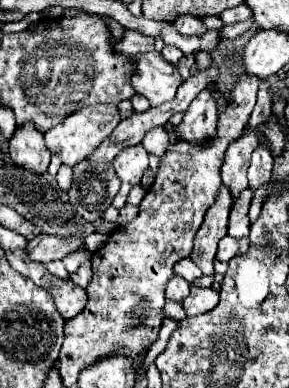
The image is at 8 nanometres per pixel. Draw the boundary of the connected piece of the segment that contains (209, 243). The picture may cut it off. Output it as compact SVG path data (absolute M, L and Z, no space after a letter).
M220 187L216 195L216 203L208 209L208 215L204 217L204 227L196 233L196 243L190 259L202 269L204 275L214 275L214 255L218 241L226 235L228 225L228 213L232 207L232 195L226 187Z

